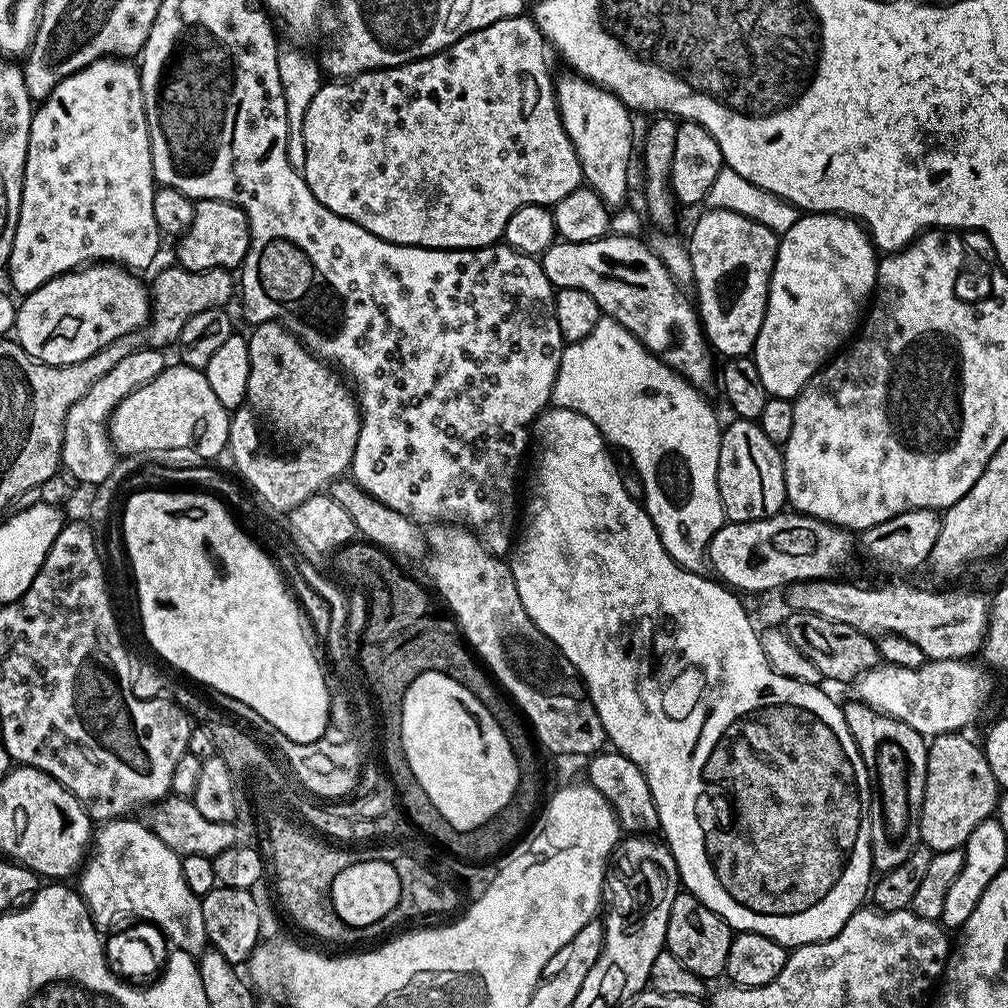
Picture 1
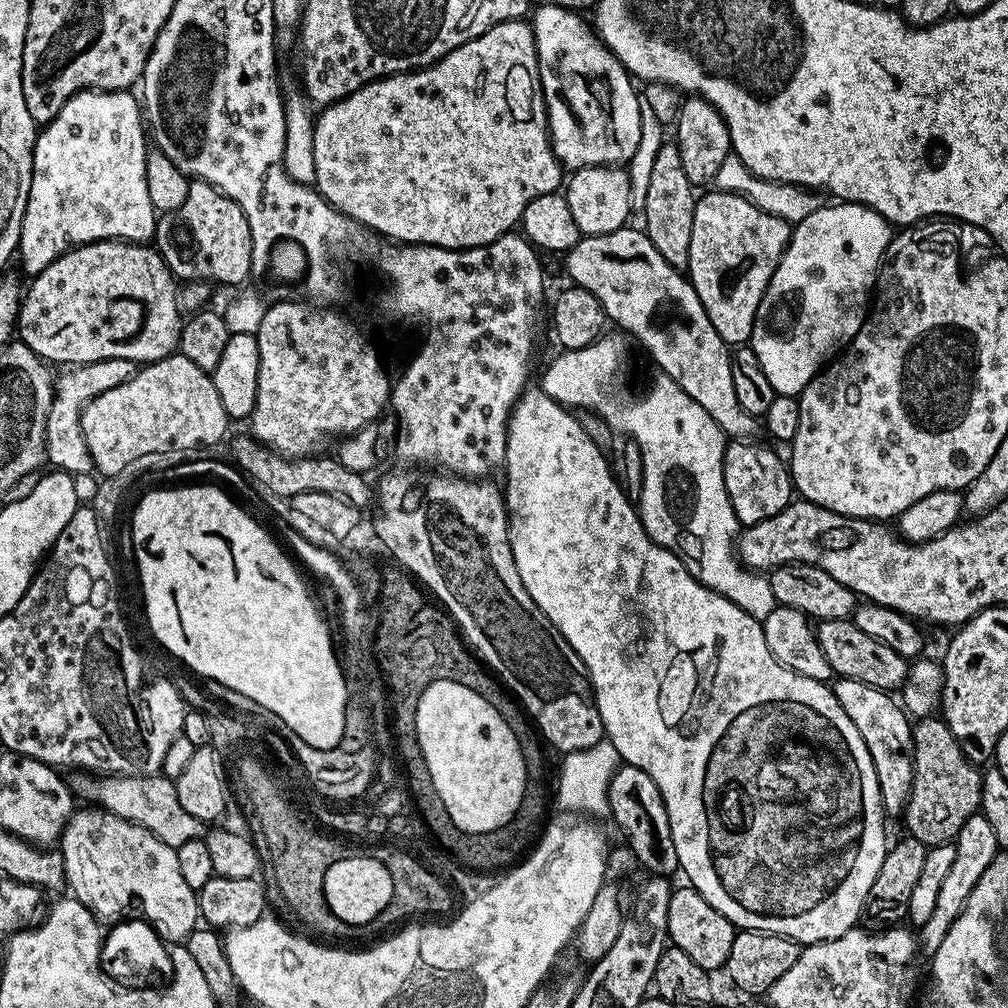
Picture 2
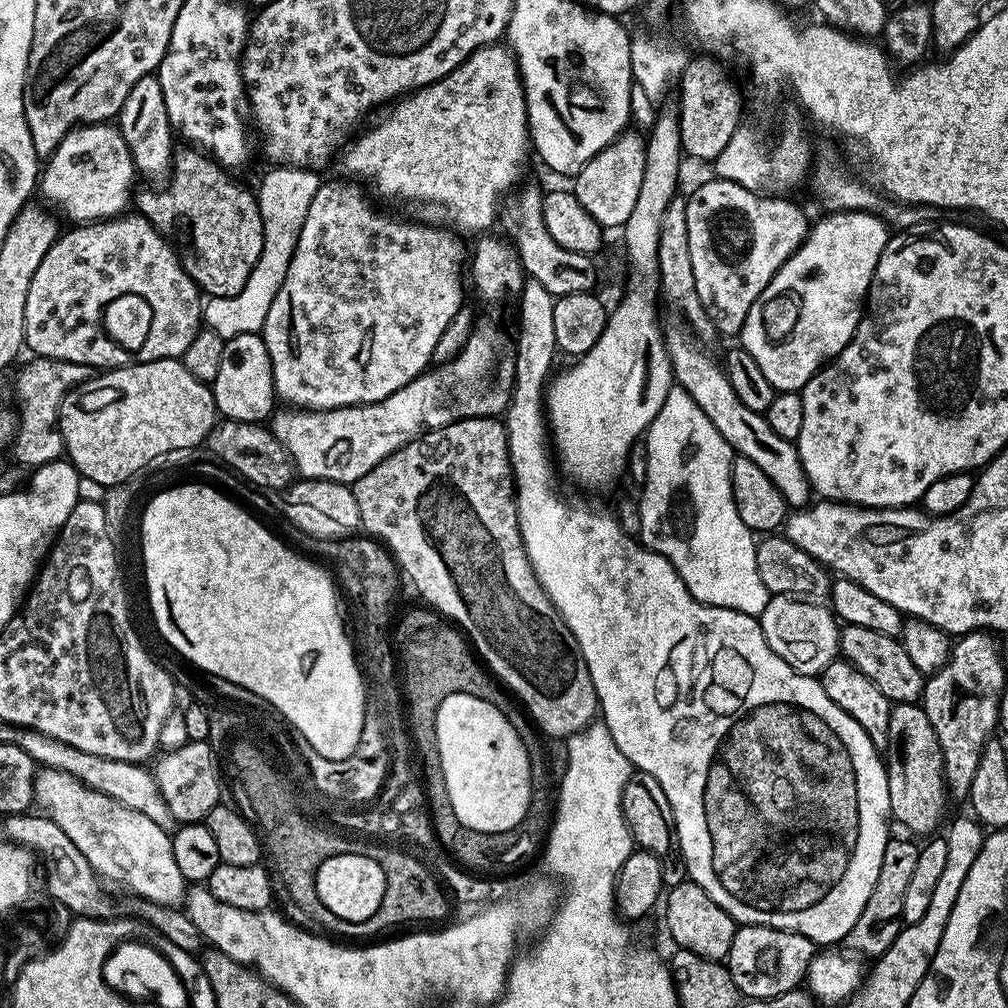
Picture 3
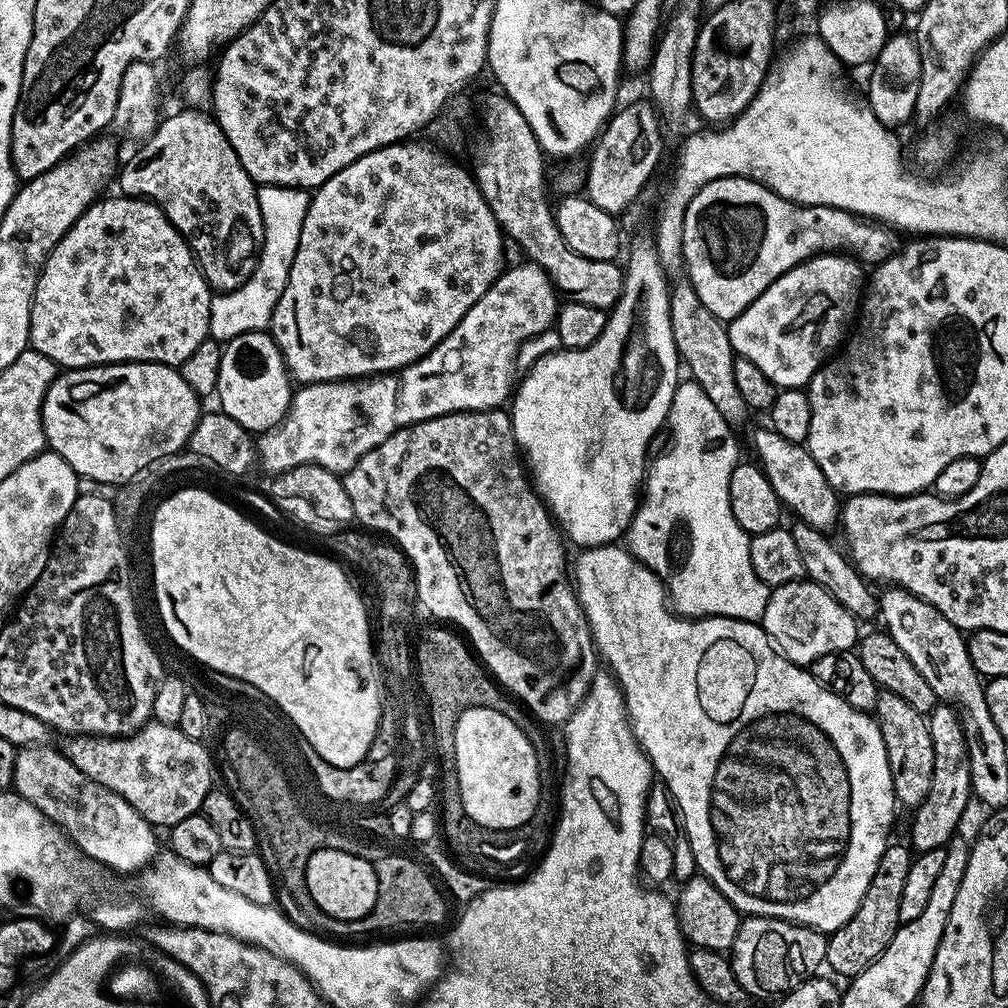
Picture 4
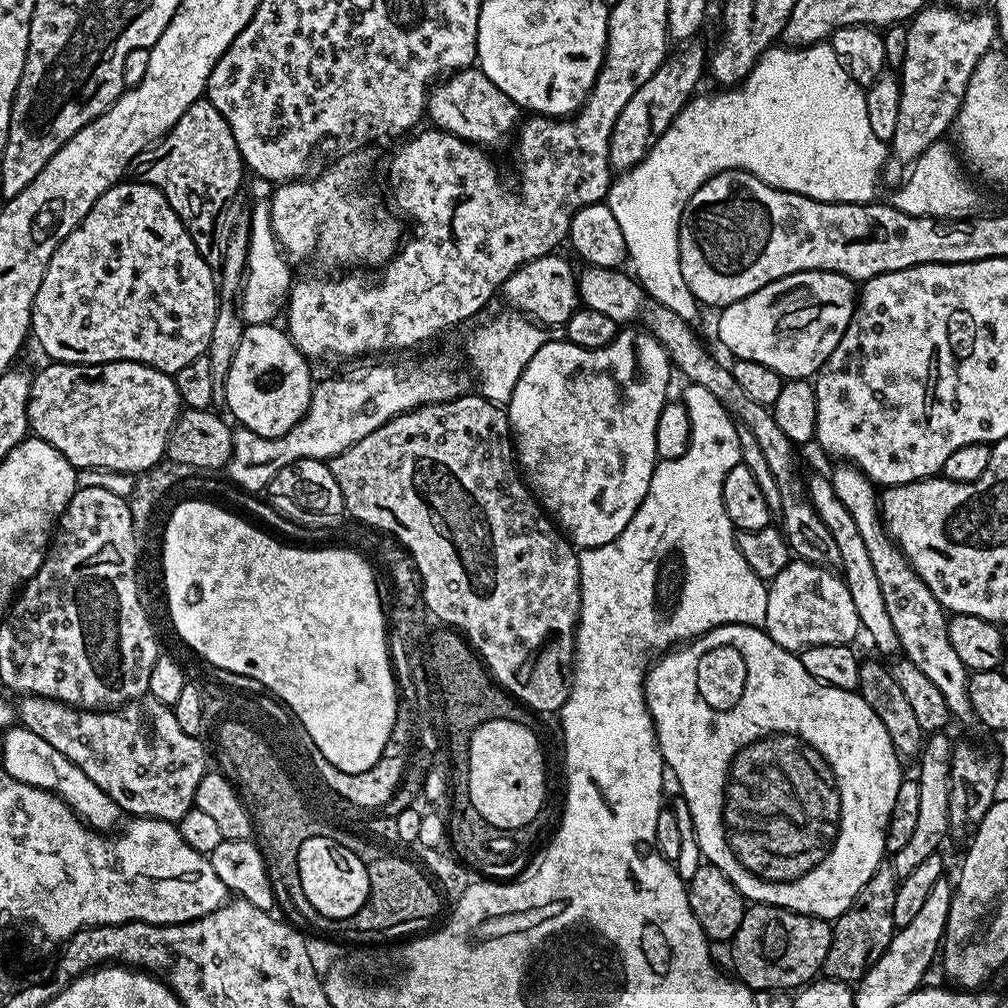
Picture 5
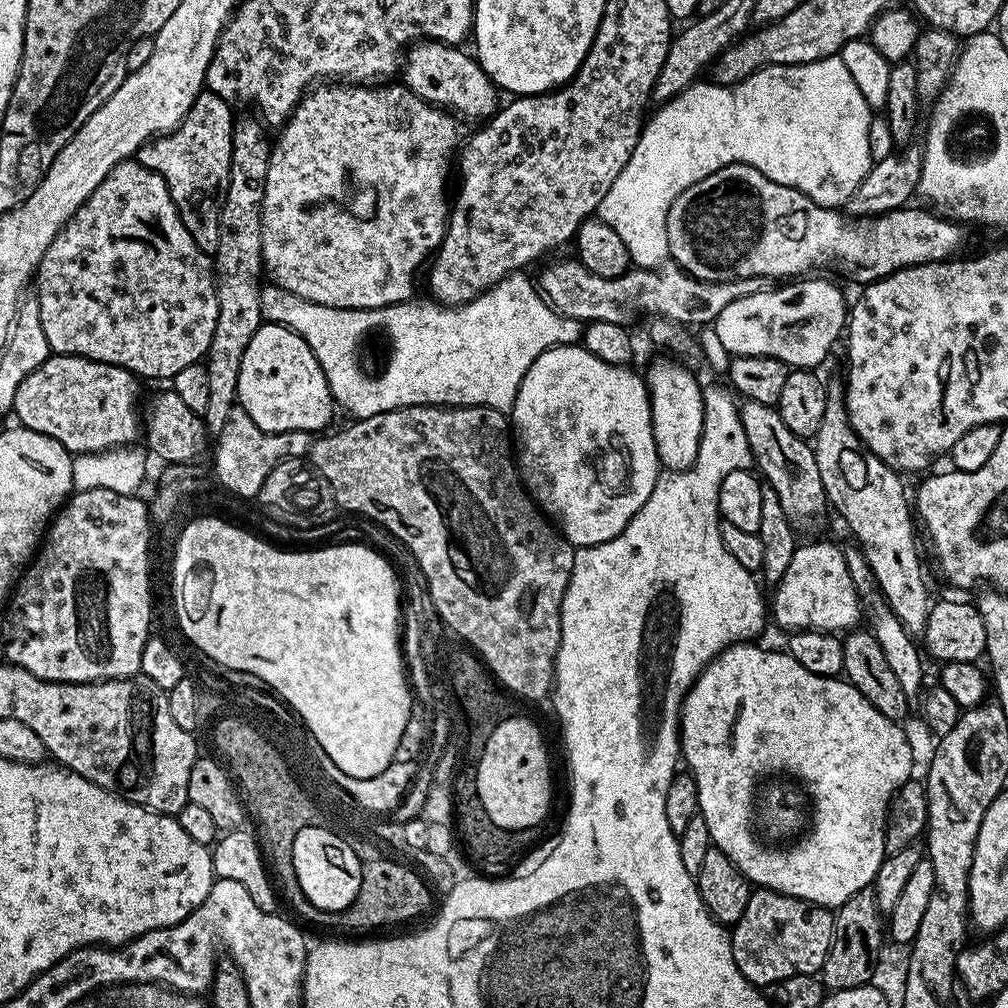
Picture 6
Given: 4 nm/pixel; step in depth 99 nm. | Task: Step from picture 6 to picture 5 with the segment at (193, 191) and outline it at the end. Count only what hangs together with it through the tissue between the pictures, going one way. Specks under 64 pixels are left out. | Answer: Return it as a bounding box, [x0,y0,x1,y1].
[127,98,246,270]

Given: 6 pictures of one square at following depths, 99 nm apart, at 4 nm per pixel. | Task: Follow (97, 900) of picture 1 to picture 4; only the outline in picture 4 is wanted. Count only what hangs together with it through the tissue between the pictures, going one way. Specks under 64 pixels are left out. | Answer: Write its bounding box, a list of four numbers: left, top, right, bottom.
[12,744,158,874]

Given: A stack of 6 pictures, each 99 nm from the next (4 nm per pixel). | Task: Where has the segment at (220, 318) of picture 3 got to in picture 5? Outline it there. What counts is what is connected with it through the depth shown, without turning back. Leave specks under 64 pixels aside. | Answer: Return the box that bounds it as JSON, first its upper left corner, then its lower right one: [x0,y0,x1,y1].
[238,203,294,325]

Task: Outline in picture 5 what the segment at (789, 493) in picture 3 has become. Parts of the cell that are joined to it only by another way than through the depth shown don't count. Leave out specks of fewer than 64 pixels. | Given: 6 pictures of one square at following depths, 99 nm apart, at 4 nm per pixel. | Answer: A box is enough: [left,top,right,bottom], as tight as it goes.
[806,475,901,655]

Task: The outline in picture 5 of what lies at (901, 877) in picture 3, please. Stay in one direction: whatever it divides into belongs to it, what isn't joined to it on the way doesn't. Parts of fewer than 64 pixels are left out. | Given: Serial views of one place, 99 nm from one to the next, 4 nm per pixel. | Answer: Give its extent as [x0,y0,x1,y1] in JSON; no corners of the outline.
[823,866,898,986]

